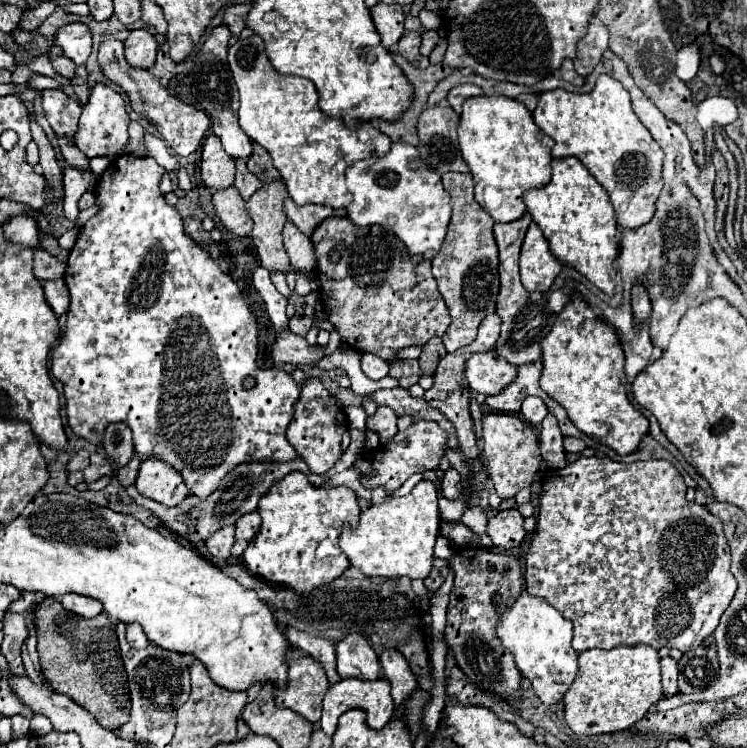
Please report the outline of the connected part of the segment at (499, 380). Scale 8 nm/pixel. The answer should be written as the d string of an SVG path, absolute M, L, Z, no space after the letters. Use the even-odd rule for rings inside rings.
M495 351L473 353L465 363L465 377L475 393L493 395L509 385L509 381L513 381L513 377L517 375L515 369L517 367L507 363Z

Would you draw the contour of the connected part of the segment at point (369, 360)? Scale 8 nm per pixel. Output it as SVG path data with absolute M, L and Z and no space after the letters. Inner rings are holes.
M363 353L361 357L361 367L363 367L363 373L369 377L369 379L381 379L387 375L389 371L389 365L385 359L373 355L373 353Z

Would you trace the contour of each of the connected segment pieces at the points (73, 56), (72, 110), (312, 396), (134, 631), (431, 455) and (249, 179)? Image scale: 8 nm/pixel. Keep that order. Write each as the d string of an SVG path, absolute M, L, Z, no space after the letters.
M67 23L53 35L53 47L61 47L75 65L85 65L91 53L91 31L85 23Z
M45 89L43 91L43 111L53 127L55 135L65 137L71 145L75 145L75 131L81 115L81 107L75 99L71 99L61 89Z
M307 377L301 387L301 395L293 405L293 419L287 427L287 441L295 447L297 455L309 465L313 473L327 473L337 459L341 457L341 435L347 429L345 413L335 407L329 399L329 391L323 387L323 383L317 377Z
M133 623L127 627L127 641L133 649L145 649L145 645L149 645L149 639L145 635L145 631L141 629L141 625Z
M417 421L407 431L397 433L395 441L389 441L389 445L379 447L379 453L375 455L375 461L373 461L375 471L373 475L363 475L363 483L369 489L383 485L391 493L393 489L403 485L403 481L409 475L423 473L425 469L437 469L437 463L443 457L445 445L447 445L447 437L435 421Z
M237 159L235 163L237 163L237 173L235 173L235 183L233 185L237 187L237 191L241 193L243 199L249 199L253 195L253 191L257 187L261 187L261 181L253 173L247 171L247 165L245 165L243 159Z

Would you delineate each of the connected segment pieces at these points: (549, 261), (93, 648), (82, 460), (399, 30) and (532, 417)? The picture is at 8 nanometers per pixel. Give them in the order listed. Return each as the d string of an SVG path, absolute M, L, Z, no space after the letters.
M531 223L521 247L521 283L527 291L547 291L561 271L561 263L549 251L549 243L541 229Z
M45 597L35 609L35 629L41 673L55 693L69 695L77 705L85 707L99 725L111 731L123 725L129 719L129 691L123 677L115 675L119 645L115 645L115 625L107 615L101 613L95 619L83 619L63 609L55 597Z
M79 451L79 453L75 453L71 459L69 459L69 463L67 463L67 471L69 473L77 473L77 471L85 471L89 467L89 453L87 451Z
M377 3L371 9L371 19L375 23L375 29L381 37L381 45L385 49L389 49L391 45L395 45L401 35L403 35L403 21L405 21L405 13L401 5L387 5L387 3Z
M527 397L523 401L523 407L521 407L521 417L531 423L531 425L539 425L547 415L547 407L545 403L539 399L539 397Z

